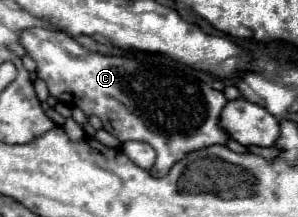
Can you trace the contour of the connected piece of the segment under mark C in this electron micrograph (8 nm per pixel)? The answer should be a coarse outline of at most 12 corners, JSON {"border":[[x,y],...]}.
{"border":[[25,28],[49,94],[147,142],[161,178],[227,144],[225,94],[195,76]]}

